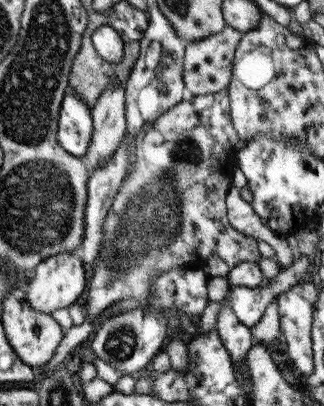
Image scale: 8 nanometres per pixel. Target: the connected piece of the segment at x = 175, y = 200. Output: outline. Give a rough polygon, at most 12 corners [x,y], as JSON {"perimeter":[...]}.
{"perimeter":[[228,90],[134,138],[101,223],[87,318],[170,268],[260,259],[229,226],[240,142]]}

